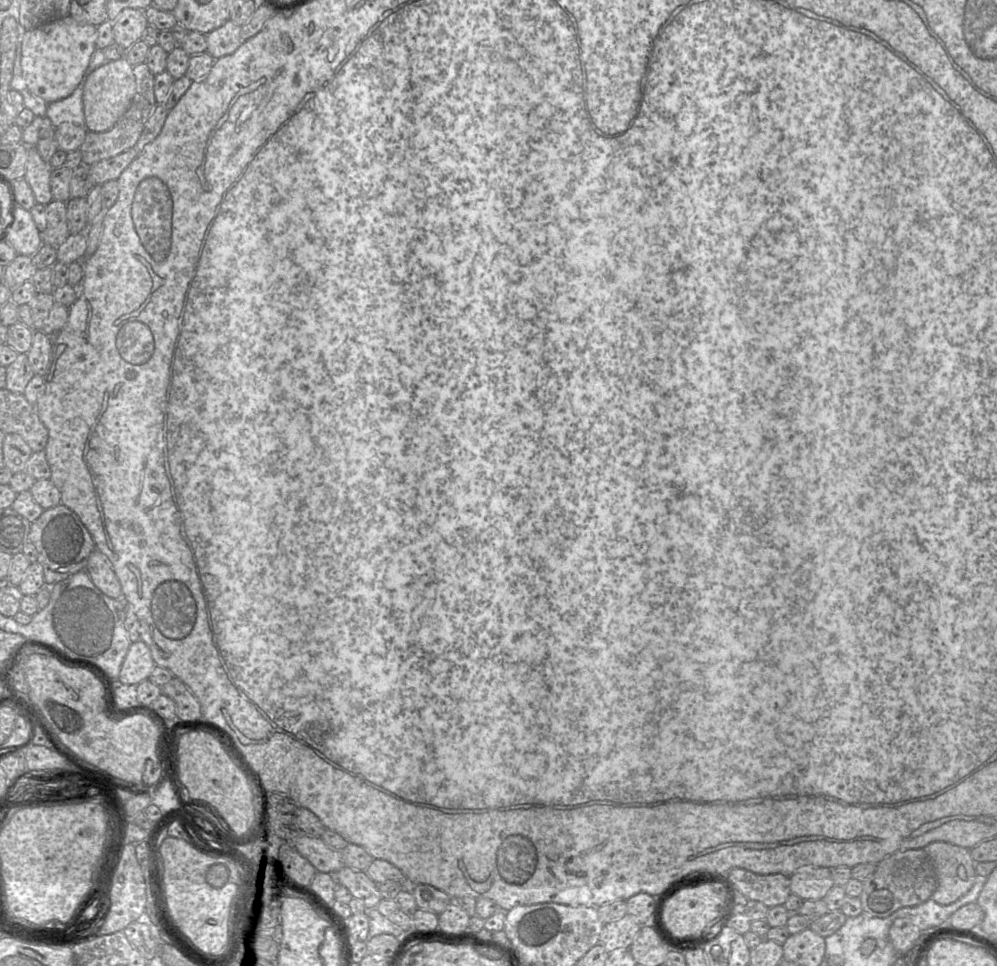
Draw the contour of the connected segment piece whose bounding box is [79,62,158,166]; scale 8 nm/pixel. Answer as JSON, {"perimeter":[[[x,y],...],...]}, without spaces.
{"perimeter":[[[146,62],[133,66],[136,79],[136,93],[130,107],[122,118],[108,131],[88,131],[84,142],[79,148],[82,155],[82,163],[91,166],[99,161],[114,157],[126,150],[133,148],[139,140],[144,126],[157,106],[154,94],[155,75],[150,71]]]}

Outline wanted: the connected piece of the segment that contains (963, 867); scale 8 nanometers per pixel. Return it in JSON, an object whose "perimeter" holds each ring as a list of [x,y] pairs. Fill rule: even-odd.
{"perimeter":[[[932,842],[923,849],[937,878],[932,900],[941,905],[949,905],[970,890],[976,878],[975,861],[970,849],[947,842]]]}

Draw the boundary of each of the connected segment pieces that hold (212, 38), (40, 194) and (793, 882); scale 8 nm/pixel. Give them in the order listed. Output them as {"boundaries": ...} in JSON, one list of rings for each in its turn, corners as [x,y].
{"boundaries":[[[[229,19],[224,25],[208,33],[206,35],[206,52],[214,59],[235,52],[243,42],[242,27]]],[[[36,146],[28,147],[25,180],[32,189],[36,203],[48,205],[52,200],[51,173],[52,167],[45,162]]],[[[804,868],[789,875],[790,894],[803,900],[821,900],[833,886],[830,868]]]]}

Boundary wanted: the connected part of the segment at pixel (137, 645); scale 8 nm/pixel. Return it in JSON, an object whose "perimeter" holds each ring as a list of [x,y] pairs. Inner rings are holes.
{"perimeter":[[[142,640],[134,642],[122,663],[118,680],[122,684],[138,685],[150,680],[155,665],[149,646]]]}

